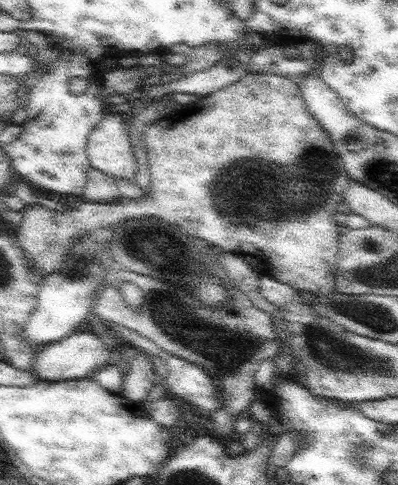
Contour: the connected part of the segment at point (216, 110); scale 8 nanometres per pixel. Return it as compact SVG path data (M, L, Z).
M248 72L241 80L237 80L237 82L229 84L229 86L217 90L214 94L198 97L198 100L193 105L186 106L178 112L171 112L171 114L159 119L155 124L151 124L147 128L147 132L145 132L145 146L152 182L151 189L149 189L149 192L144 193L141 199L121 199L111 203L88 202L81 199L79 204L73 202L65 212L55 212L37 203L31 205L31 208L25 209L22 212L23 217L17 228L16 237L23 247L23 258L29 264L29 270L35 269L35 274L40 273L41 276L49 276L55 270L59 270L59 266L65 262L63 258L67 258L67 251L72 247L72 242L77 237L82 237L95 229L110 227L112 224L118 224L128 219L141 219L153 216L178 225L194 240L201 240L207 244L222 248L225 252L236 255L250 254L254 256L261 265L262 273L280 280L283 284L294 286L299 292L301 290L308 290L311 294L315 295L335 292L335 272L338 266L339 237L341 235L339 232L340 226L335 221L335 214L337 214L337 209L341 202L343 202L343 196L351 179L343 165L343 160L337 155L333 142L329 139L329 134L325 131L325 128L319 125L319 121L315 121L311 116L298 88L299 84L286 76L265 74L264 72Z

